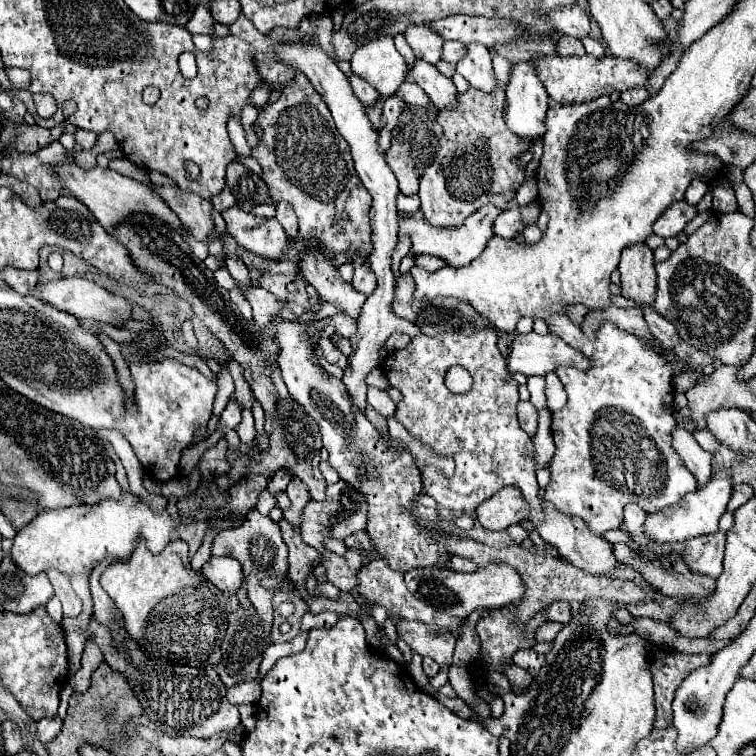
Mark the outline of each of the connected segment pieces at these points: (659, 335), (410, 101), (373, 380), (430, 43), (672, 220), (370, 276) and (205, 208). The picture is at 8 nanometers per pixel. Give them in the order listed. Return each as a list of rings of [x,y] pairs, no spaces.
[[[643,307],[643,317],[645,317],[647,325],[649,325],[651,335],[653,335],[665,349],[673,349],[675,345],[681,343],[681,337],[677,335],[675,327],[673,327],[667,319],[663,319],[653,307]]]
[[[405,81],[405,83],[397,89],[397,93],[395,93],[395,95],[397,95],[397,97],[401,97],[407,105],[421,107],[427,115],[437,117],[437,111],[435,111],[435,107],[433,107],[431,99],[427,97],[427,93],[425,93],[419,85],[415,85],[415,83],[411,83],[411,81]]]
[[[381,367],[374,368],[365,381],[368,387],[377,387],[381,390],[386,390],[390,387],[388,377]]]
[[[411,25],[405,33],[407,43],[417,53],[417,59],[423,59],[431,65],[437,65],[441,61],[441,47],[443,39],[429,29],[429,25]]]
[[[677,201],[653,223],[653,231],[659,237],[675,237],[695,217],[695,213],[697,213],[695,207],[691,207],[685,201]]]
[[[355,257],[353,265],[355,265],[355,275],[353,275],[351,285],[357,291],[361,291],[361,293],[365,293],[369,297],[375,291],[375,287],[377,287],[375,273],[367,267],[367,259],[363,259],[363,257]]]
[[[153,185],[153,189],[179,215],[191,233],[195,233],[201,241],[209,241],[209,235],[215,231],[215,227],[211,219],[213,205],[207,199],[199,197],[197,193],[181,191],[173,185]]]

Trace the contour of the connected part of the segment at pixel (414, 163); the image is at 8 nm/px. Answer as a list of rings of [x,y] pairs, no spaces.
[[[411,109],[401,113],[399,123],[397,123],[397,127],[391,133],[395,133],[395,135],[391,137],[391,147],[385,153],[387,165],[391,167],[391,171],[395,171],[395,177],[399,181],[401,193],[403,195],[413,195],[419,189],[419,179],[421,179],[425,167],[431,165],[431,161],[435,159],[437,141],[435,141],[435,137],[431,137],[433,133],[427,131],[427,125],[423,121],[419,121],[419,117]]]

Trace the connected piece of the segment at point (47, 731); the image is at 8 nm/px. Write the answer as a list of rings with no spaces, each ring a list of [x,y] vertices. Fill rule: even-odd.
[[[55,715],[55,717],[47,717],[47,719],[41,719],[37,721],[37,739],[41,743],[49,743],[61,729],[63,721]]]

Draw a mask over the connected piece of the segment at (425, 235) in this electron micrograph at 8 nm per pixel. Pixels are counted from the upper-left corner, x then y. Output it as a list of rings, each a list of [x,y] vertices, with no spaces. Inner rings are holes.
[[[487,203],[487,205],[483,205],[481,211],[471,213],[467,217],[467,221],[465,221],[463,227],[455,227],[455,229],[439,229],[439,227],[433,227],[431,223],[427,223],[423,219],[421,213],[415,213],[415,217],[403,217],[401,219],[401,229],[399,229],[401,233],[399,235],[409,235],[411,237],[413,253],[417,253],[417,255],[429,253],[429,255],[435,255],[435,257],[445,259],[451,267],[463,267],[471,259],[479,257],[479,253],[485,249],[487,241],[495,235],[493,233],[493,221],[495,221],[495,217],[499,213],[501,213],[499,207]]]

